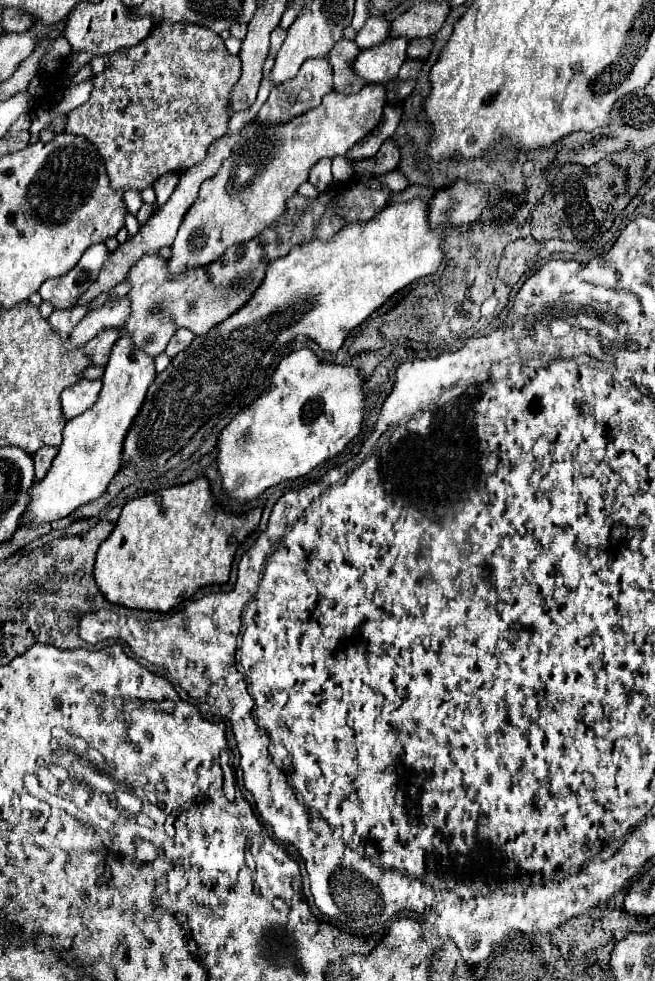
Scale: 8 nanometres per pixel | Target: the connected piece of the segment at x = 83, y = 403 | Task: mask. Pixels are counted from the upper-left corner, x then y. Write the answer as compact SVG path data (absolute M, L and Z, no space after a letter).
M82 378L80 382L76 382L74 386L62 390L60 402L62 402L62 414L66 420L86 412L88 408L94 406L98 394L102 388L102 380L86 380Z

